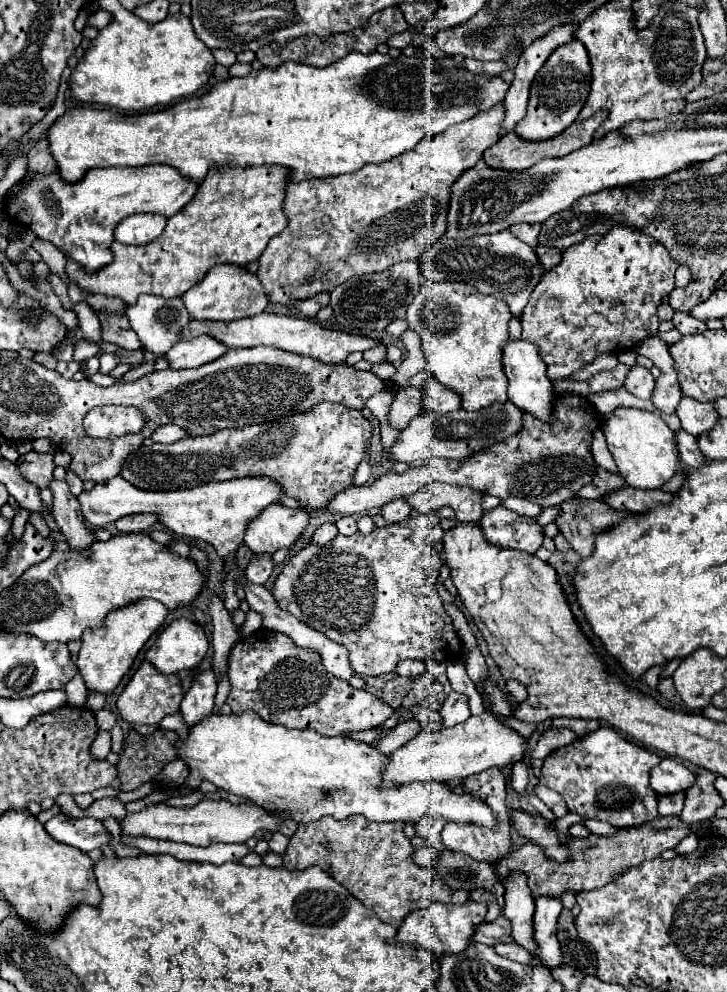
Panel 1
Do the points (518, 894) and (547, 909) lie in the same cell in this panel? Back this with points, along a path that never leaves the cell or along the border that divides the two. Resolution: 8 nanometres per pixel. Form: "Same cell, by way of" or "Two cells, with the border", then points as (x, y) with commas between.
Two cells, with the border (534, 899), (536, 904), (535, 913), (533, 916), (533, 938), (534, 943), (536, 944), (536, 957), (534, 959)

